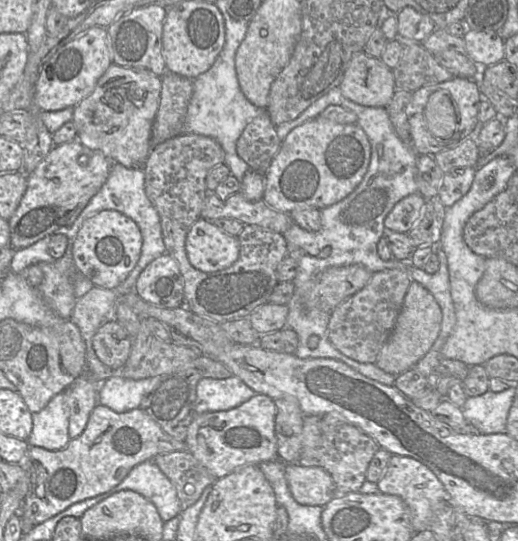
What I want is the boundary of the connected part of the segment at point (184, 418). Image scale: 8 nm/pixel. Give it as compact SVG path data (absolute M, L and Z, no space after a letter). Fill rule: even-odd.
M199 355L193 361L174 372L158 377L158 384L143 398L140 407L168 435L178 441L186 441L187 430L196 415L197 384L202 378L226 379L232 372L218 360Z

